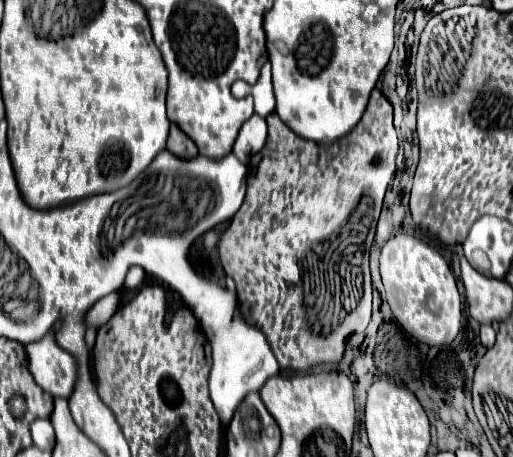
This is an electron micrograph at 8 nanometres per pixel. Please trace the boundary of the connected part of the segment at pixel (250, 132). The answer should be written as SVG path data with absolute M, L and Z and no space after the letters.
M253 115L243 123L235 139L233 153L237 155L237 159L241 159L241 163L249 163L249 157L261 151L261 147L265 145L265 139L267 139L267 123L263 117Z

